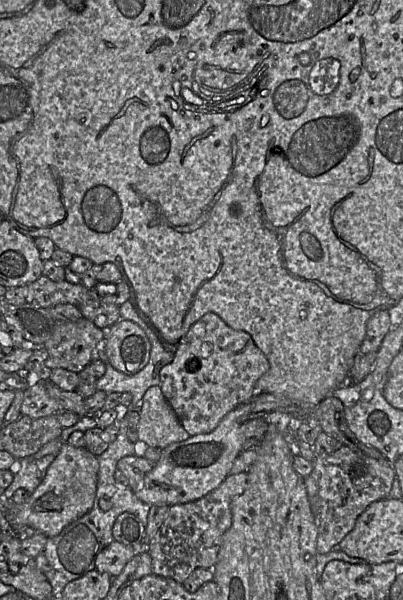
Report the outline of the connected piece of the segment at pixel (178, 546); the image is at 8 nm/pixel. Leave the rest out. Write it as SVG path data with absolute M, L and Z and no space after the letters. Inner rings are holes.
M247 472L229 474L205 496L183 504L169 506L162 525L147 543L152 560L152 574L167 577L182 584L196 568L212 569L226 531L232 524L231 502L246 488Z

